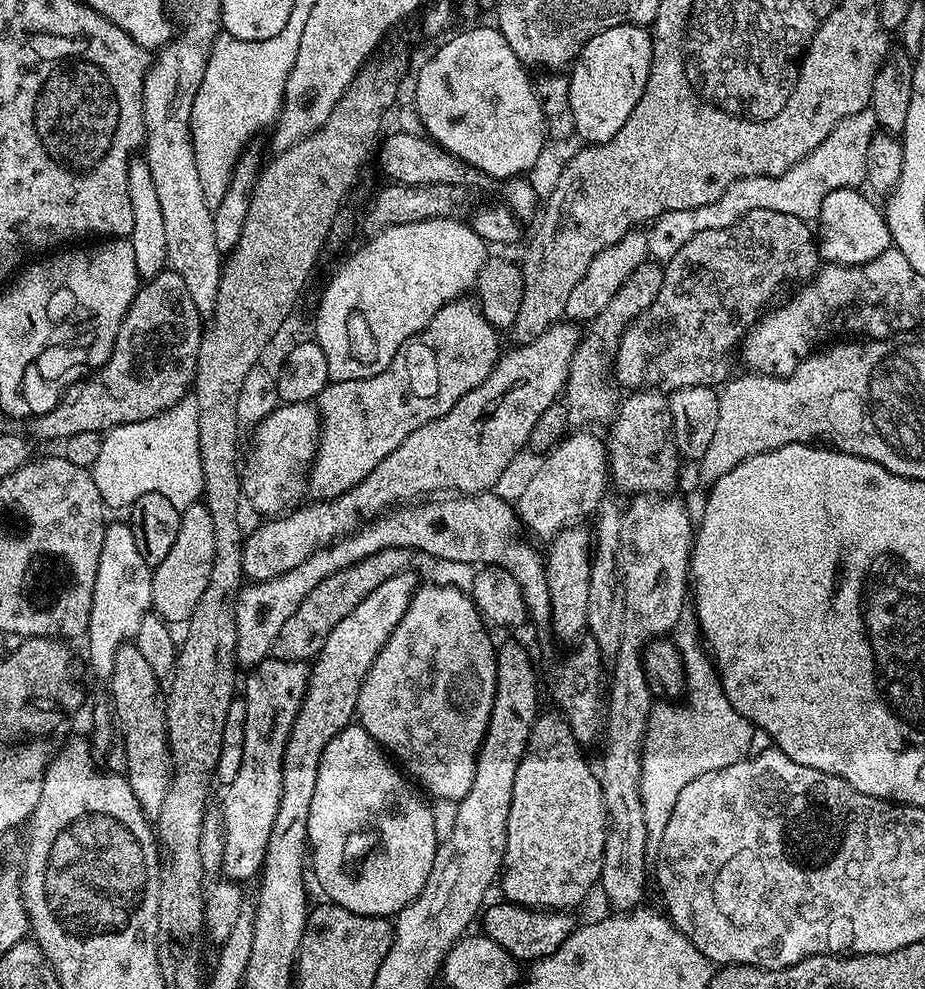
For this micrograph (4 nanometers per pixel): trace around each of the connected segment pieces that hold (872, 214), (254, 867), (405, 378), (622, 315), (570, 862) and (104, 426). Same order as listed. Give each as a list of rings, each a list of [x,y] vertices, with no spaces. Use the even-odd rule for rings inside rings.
[[[840,188],[826,195],[818,217],[818,247],[821,261],[849,266],[865,264],[893,247],[892,235],[888,223],[884,220],[883,211],[879,207],[875,208],[862,192],[855,188]]]
[[[269,658],[263,660],[260,664],[255,665],[251,669],[252,672],[248,676],[248,681],[243,681],[242,684],[242,699],[246,706],[246,722],[244,723],[244,729],[246,730],[246,742],[242,742],[242,767],[238,770],[238,775],[234,778],[234,782],[230,782],[223,789],[224,791],[224,806],[219,807],[219,813],[224,819],[224,834],[225,834],[225,846],[223,847],[222,862],[220,872],[223,873],[227,879],[233,882],[245,882],[251,878],[259,877],[261,868],[264,867],[264,858],[266,856],[266,846],[270,842],[270,830],[274,830],[274,818],[278,818],[278,802],[282,798],[282,762],[284,761],[284,755],[286,754],[286,742],[288,741],[288,735],[290,730],[294,726],[294,718],[298,718],[298,710],[302,706],[304,701],[304,695],[308,689],[308,673],[310,671],[309,665],[302,660],[277,660],[275,658]]]
[[[472,298],[451,300],[416,336],[411,336],[394,354],[390,366],[370,378],[361,380],[332,380],[318,397],[320,413],[320,440],[316,443],[316,457],[307,469],[308,488],[313,497],[334,500],[346,490],[353,488],[390,450],[398,450],[418,426],[446,415],[465,396],[470,394],[494,370],[496,361],[502,355],[497,329],[485,318],[479,303]]]
[[[645,262],[622,282],[618,294],[610,298],[606,310],[590,321],[583,333],[579,347],[568,367],[568,383],[566,385],[566,403],[568,406],[568,422],[572,426],[607,425],[616,415],[622,399],[618,385],[614,379],[616,351],[620,345],[622,334],[645,312],[658,298],[658,290],[662,290],[664,269],[659,263]]]
[[[555,711],[537,715],[532,733],[528,739],[528,745],[524,751],[522,762],[518,762],[518,774],[514,774],[514,798],[510,798],[510,818],[508,819],[508,833],[506,834],[506,850],[504,851],[503,872],[498,880],[498,888],[504,891],[503,899],[509,904],[519,904],[522,908],[533,910],[576,910],[576,907],[591,894],[600,883],[600,871],[602,870],[602,854],[606,846],[606,834],[608,833],[608,815],[606,814],[606,802],[600,789],[600,777],[588,765],[588,760],[583,756],[582,745],[576,741],[572,728],[567,720],[561,718]]]
[[[163,270],[149,279],[136,293],[124,321],[116,331],[116,345],[111,348],[112,356],[101,368],[91,373],[89,380],[76,384],[60,401],[56,408],[44,412],[32,424],[32,432],[40,440],[63,442],[74,434],[83,432],[109,432],[120,424],[142,422],[146,418],[163,417],[169,408],[181,403],[184,395],[189,395],[196,379],[196,363],[202,335],[202,317],[190,299],[186,282],[171,270]]]

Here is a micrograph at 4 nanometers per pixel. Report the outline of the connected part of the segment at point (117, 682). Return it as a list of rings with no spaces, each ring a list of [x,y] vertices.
[[[135,642],[121,645],[114,654],[111,707],[118,721],[118,732],[124,735],[124,756],[128,759],[126,779],[134,790],[142,810],[155,818],[166,802],[168,788],[172,784],[172,756],[168,752],[168,727],[164,721],[162,684],[141,655]]]

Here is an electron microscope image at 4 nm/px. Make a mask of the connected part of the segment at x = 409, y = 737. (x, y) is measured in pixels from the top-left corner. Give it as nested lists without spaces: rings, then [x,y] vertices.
[[[425,585],[417,587],[402,622],[394,626],[386,646],[374,658],[374,666],[370,666],[358,694],[356,716],[360,727],[399,761],[403,771],[425,793],[459,802],[470,790],[470,782],[474,782],[476,756],[494,710],[498,648],[492,645],[489,625],[467,591],[454,585]]]

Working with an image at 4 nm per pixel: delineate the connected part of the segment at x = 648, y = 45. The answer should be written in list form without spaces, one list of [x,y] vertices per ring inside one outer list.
[[[638,24],[610,26],[576,55],[570,65],[570,108],[574,110],[575,135],[588,144],[605,144],[626,126],[638,98],[646,90],[652,61],[652,37],[647,27]]]

